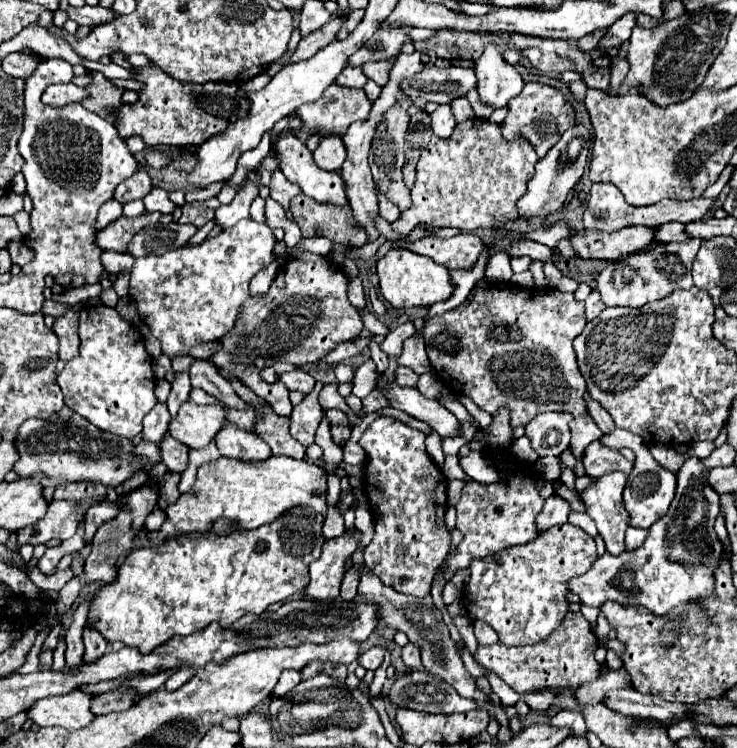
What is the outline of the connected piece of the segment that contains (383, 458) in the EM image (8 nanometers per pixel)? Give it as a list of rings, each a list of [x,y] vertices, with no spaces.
[[[377,418],[361,436],[369,462],[365,464],[363,488],[369,498],[369,508],[375,516],[375,538],[365,548],[365,566],[385,586],[403,594],[429,594],[435,570],[449,554],[451,534],[443,522],[447,512],[447,478],[425,450],[425,432],[415,430],[395,418]]]

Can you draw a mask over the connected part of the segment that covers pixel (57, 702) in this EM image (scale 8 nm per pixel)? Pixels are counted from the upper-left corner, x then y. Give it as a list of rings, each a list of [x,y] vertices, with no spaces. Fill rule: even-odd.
[[[75,690],[55,698],[43,698],[29,710],[29,718],[37,726],[63,726],[67,730],[81,730],[95,720],[91,712],[91,694]]]

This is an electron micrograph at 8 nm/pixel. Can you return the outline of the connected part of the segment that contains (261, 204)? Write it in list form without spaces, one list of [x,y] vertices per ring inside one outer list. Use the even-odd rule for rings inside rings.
[[[257,196],[250,208],[250,216],[257,222],[265,222],[265,200]]]

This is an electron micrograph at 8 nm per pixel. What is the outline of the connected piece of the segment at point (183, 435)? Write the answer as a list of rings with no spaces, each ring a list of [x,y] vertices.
[[[187,400],[183,402],[183,410],[171,420],[169,434],[189,448],[205,448],[225,424],[225,404],[199,406],[193,400]]]

